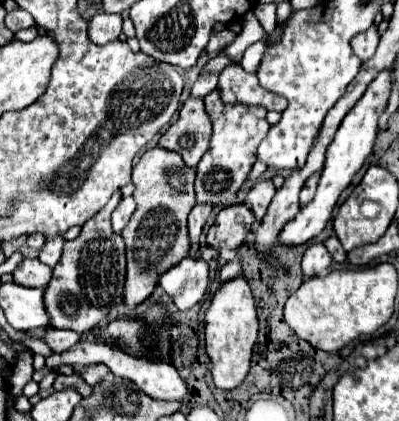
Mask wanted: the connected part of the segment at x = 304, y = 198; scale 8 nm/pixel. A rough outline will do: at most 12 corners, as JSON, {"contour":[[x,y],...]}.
{"contour":[[320,173],[304,183],[300,191],[302,207],[314,199]]}

